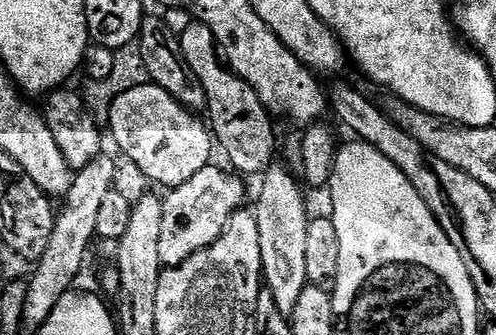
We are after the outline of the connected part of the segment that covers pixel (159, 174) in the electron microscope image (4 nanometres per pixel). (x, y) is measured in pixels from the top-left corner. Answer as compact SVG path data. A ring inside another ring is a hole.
M148 82L141 87L130 88L116 95L107 108L108 123L112 126L112 135L116 138L118 146L124 150L124 155L145 175L156 183L161 183L164 189L171 189L190 181L194 173L209 166L213 162L212 147L214 151L214 136L209 124L199 119L200 115L185 108L166 89Z

